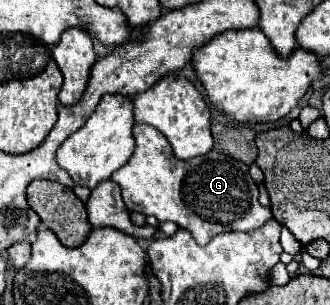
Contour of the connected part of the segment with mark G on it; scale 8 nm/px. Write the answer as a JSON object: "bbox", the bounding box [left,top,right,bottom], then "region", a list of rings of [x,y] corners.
{"bbox":[111,124,273,244],"region":[[[147,124],[133,126],[135,152],[111,180],[121,186],[123,202],[131,212],[155,216],[159,222],[175,222],[189,230],[199,244],[207,244],[221,232],[257,230],[273,218],[269,208],[259,204],[259,190],[249,168],[221,152],[207,152],[189,162],[175,158],[167,138]]]}

